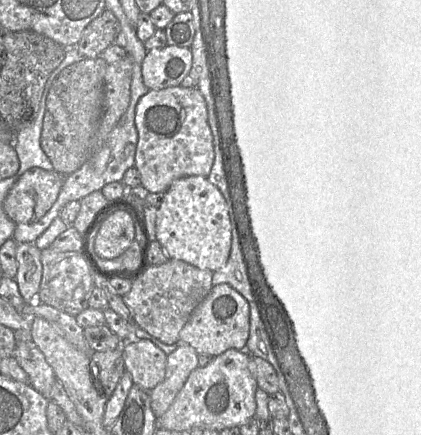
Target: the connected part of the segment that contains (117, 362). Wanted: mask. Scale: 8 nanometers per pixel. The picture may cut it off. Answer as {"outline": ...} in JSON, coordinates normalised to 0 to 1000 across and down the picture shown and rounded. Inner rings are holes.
{"outline":[[[292,795],[264,807],[226,807],[216,818],[214,851],[228,894],[261,915],[299,851]]]}

